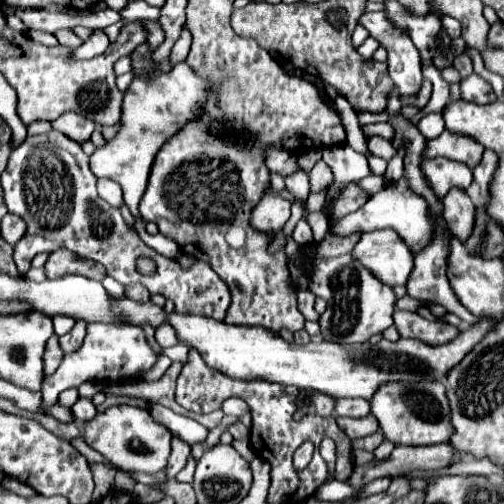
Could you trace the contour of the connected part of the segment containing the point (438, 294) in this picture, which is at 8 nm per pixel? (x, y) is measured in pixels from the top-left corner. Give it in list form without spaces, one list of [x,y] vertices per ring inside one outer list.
[[[436,217],[438,221],[438,231],[436,231],[436,241],[434,245],[428,249],[424,249],[424,253],[418,253],[418,257],[414,259],[414,269],[408,277],[408,283],[406,283],[406,293],[412,297],[412,299],[418,299],[418,301],[424,301],[424,303],[440,303],[444,305],[450,313],[458,315],[464,325],[472,325],[472,321],[476,321],[476,315],[472,315],[468,309],[464,309],[460,305],[460,301],[456,301],[456,295],[452,293],[452,287],[448,285],[448,277],[446,277],[446,259],[448,259],[448,229],[444,225],[444,219],[442,217]]]

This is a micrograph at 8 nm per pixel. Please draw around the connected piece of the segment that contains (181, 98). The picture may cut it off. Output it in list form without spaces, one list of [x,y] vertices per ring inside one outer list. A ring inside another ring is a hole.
[[[186,63],[172,67],[172,71],[156,77],[156,81],[148,81],[148,85],[144,85],[144,81],[134,79],[128,93],[122,99],[118,133],[112,139],[108,139],[104,147],[96,149],[90,155],[92,173],[96,177],[112,179],[118,185],[122,185],[124,203],[130,207],[134,217],[140,215],[138,203],[144,195],[150,167],[156,153],[160,151],[160,145],[164,145],[164,141],[168,141],[168,137],[176,133],[176,129],[184,125],[184,121],[188,121],[192,113],[196,113],[200,101],[204,101],[204,93],[204,81],[200,81],[200,77],[196,77],[196,73],[192,73],[192,69]]]

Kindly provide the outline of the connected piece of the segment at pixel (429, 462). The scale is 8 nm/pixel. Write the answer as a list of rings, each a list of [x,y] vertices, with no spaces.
[[[440,443],[430,447],[404,447],[396,445],[392,455],[388,459],[374,459],[370,463],[364,463],[354,469],[348,483],[352,483],[356,489],[362,489],[366,483],[388,477],[388,475],[400,475],[408,471],[436,471],[452,465],[456,457],[456,449],[452,443]]]

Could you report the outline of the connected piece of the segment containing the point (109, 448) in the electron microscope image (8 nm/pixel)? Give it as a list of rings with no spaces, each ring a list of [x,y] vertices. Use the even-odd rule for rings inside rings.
[[[132,405],[108,407],[94,419],[86,421],[82,429],[84,429],[84,441],[122,471],[142,471],[152,475],[162,471],[168,463],[172,435],[164,425],[156,423],[150,411],[144,407],[132,407]]]

